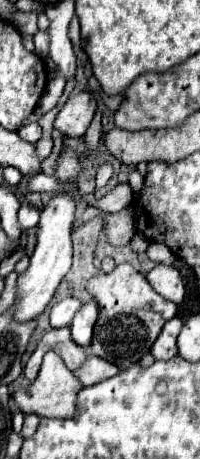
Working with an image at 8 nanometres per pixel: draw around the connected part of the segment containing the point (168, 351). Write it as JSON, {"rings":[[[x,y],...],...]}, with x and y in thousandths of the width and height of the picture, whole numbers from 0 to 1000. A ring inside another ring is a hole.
{"rings":[[[865,691],[855,699],[825,704],[805,730],[785,734],[785,743],[755,760],[775,782],[835,786],[835,782],[865,782],[885,773],[885,730],[895,730],[905,712],[915,712],[915,699],[895,691]]]}

